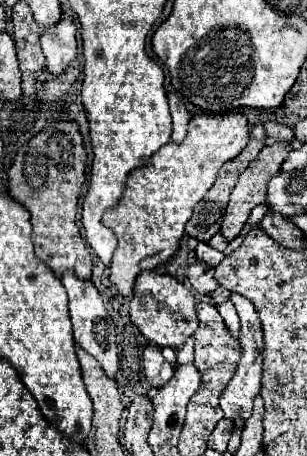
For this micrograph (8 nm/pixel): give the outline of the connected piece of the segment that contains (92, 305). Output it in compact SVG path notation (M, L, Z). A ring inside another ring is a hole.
M72 269L64 271L62 275L62 285L66 287L68 293L68 307L70 307L70 319L74 327L74 341L86 349L106 371L108 377L114 377L118 371L118 351L116 351L116 331L114 331L114 321L108 317L104 309L104 301L92 281L82 281L76 277Z

